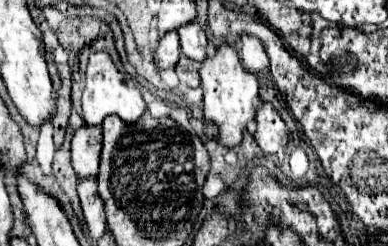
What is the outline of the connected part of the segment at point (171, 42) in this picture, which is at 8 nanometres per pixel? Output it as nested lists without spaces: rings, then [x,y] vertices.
[[[166,33],[160,37],[156,49],[154,49],[154,63],[158,69],[172,69],[178,63],[180,57],[180,45],[178,45],[178,33]]]

